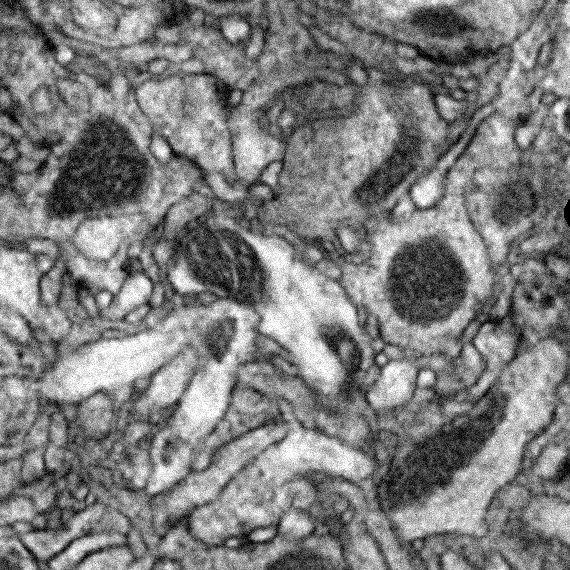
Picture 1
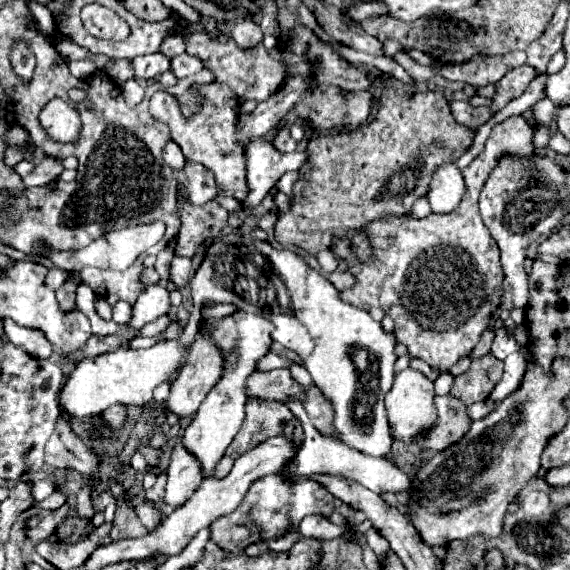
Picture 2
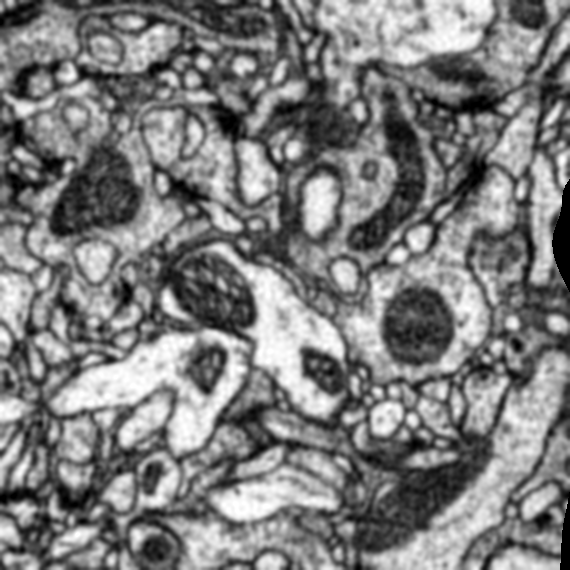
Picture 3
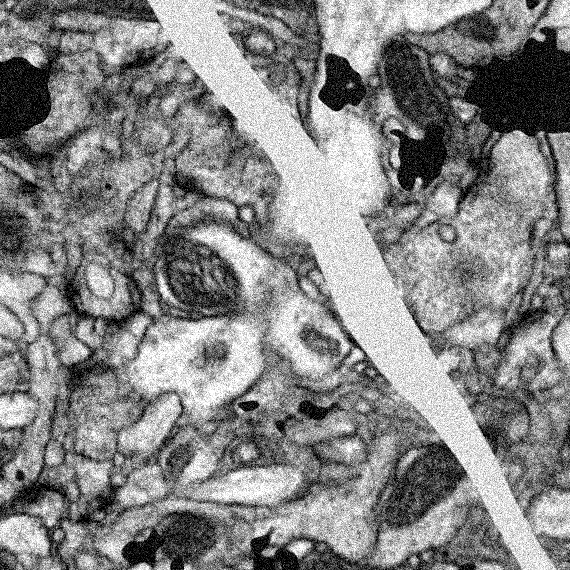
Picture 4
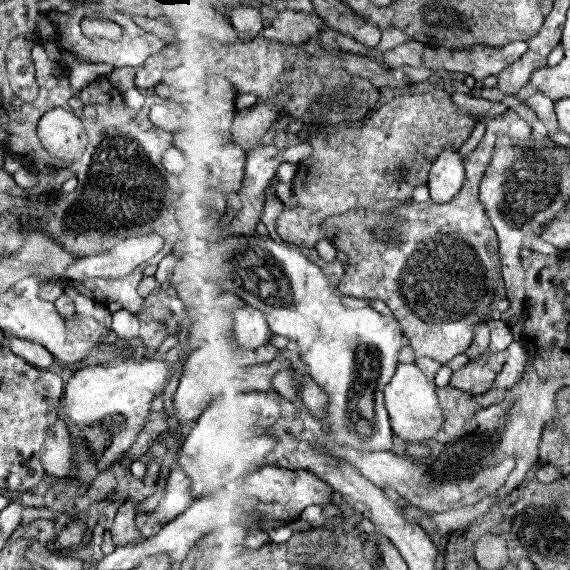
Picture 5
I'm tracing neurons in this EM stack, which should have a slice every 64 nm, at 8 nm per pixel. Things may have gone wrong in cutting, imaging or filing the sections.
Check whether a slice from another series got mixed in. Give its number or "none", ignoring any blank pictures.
none

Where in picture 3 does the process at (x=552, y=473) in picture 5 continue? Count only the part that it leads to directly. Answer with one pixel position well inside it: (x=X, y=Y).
(x=535, y=507)

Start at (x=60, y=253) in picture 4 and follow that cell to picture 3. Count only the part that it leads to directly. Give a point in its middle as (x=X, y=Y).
(x=43, y=280)

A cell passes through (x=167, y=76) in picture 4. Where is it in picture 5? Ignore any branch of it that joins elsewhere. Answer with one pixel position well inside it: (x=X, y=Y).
(x=144, y=80)

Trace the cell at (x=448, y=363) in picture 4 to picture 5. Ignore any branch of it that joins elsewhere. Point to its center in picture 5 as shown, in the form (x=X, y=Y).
(x=411, y=400)

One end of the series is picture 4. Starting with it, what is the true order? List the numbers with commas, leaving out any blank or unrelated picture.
4, 3, 1, 2, 5

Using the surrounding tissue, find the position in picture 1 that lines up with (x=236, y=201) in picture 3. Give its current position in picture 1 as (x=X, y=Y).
(x=237, y=168)

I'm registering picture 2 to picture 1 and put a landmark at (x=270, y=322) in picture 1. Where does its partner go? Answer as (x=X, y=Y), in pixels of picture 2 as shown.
(x=287, y=330)

